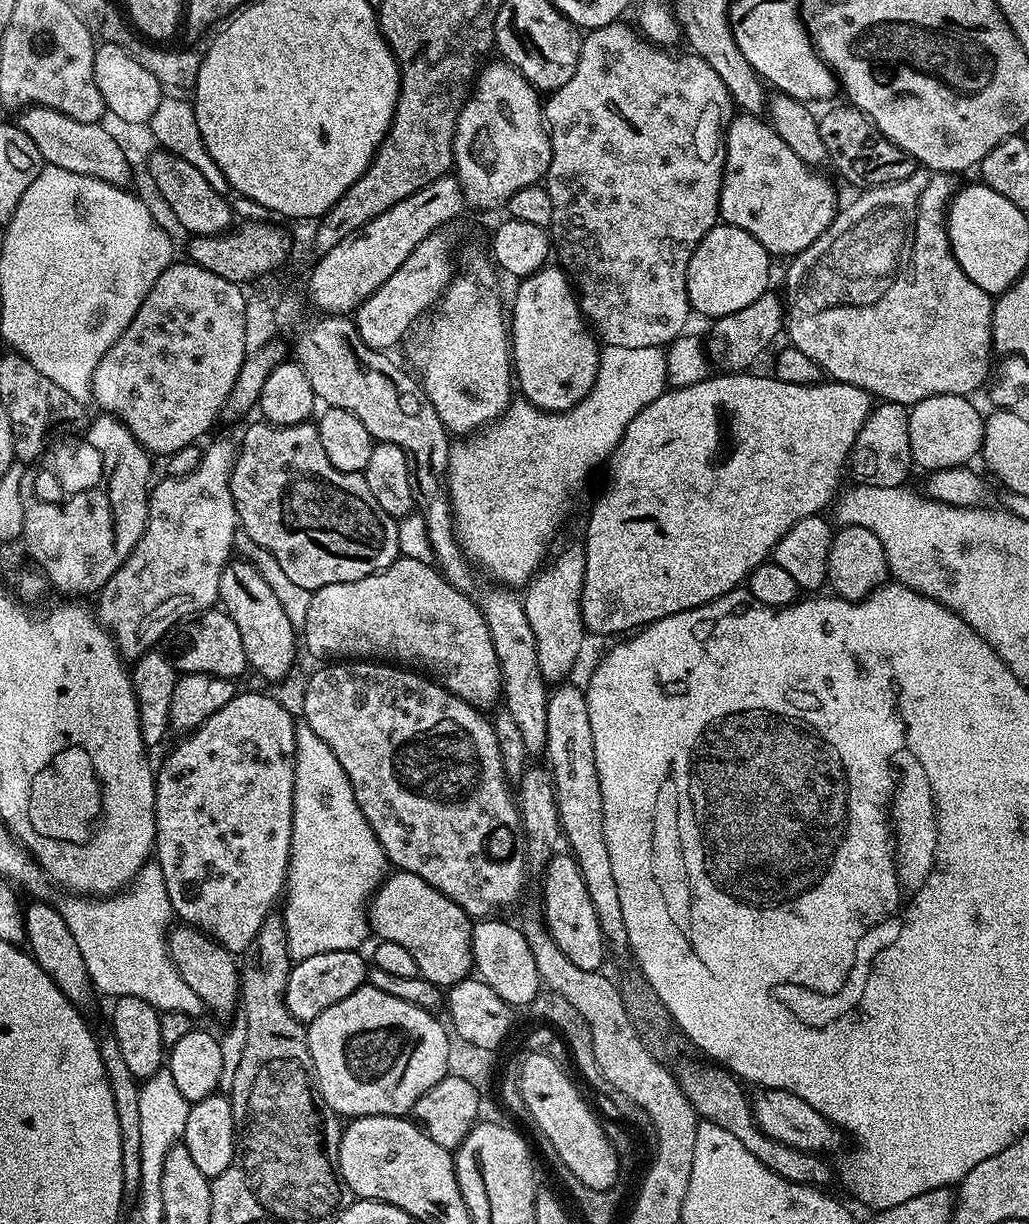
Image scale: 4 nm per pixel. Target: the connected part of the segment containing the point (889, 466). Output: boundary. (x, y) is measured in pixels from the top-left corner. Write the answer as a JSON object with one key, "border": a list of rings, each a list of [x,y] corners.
{"border":[[[880,402],[873,407],[862,430],[858,430],[850,457],[850,476],[856,484],[899,488],[911,472],[914,472],[908,429],[909,409],[903,404]]]}

